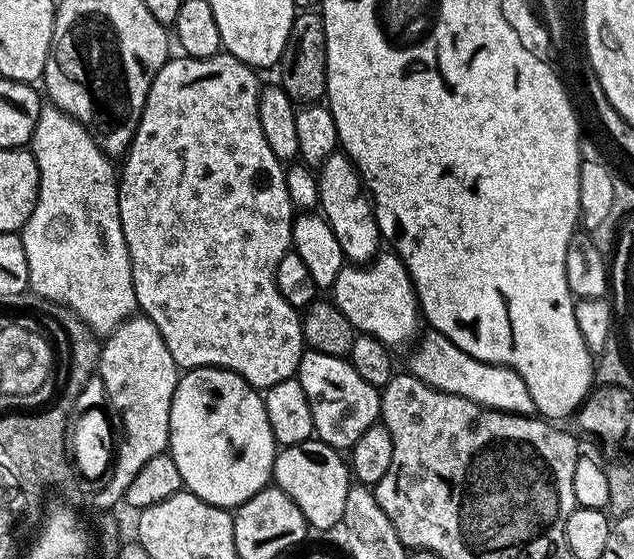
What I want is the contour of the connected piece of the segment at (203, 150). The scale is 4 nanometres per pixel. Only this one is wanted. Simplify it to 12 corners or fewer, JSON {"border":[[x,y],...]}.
{"border":[[168,59],[117,180],[180,369],[298,373],[256,69]]}

